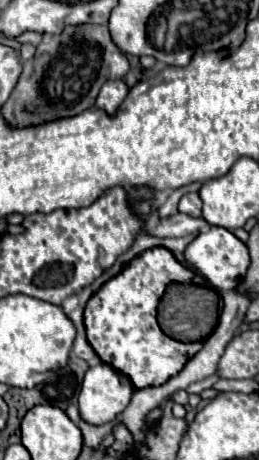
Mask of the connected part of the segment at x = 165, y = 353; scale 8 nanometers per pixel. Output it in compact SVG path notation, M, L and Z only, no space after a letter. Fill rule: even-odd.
M156 246L124 264L124 268L114 278L104 282L86 304L84 324L88 342L94 346L102 362L130 376L138 390L164 384L202 348L202 342L178 342L166 336L156 322L158 302L166 286L170 282L188 284L192 280L192 268L178 262L168 248Z

